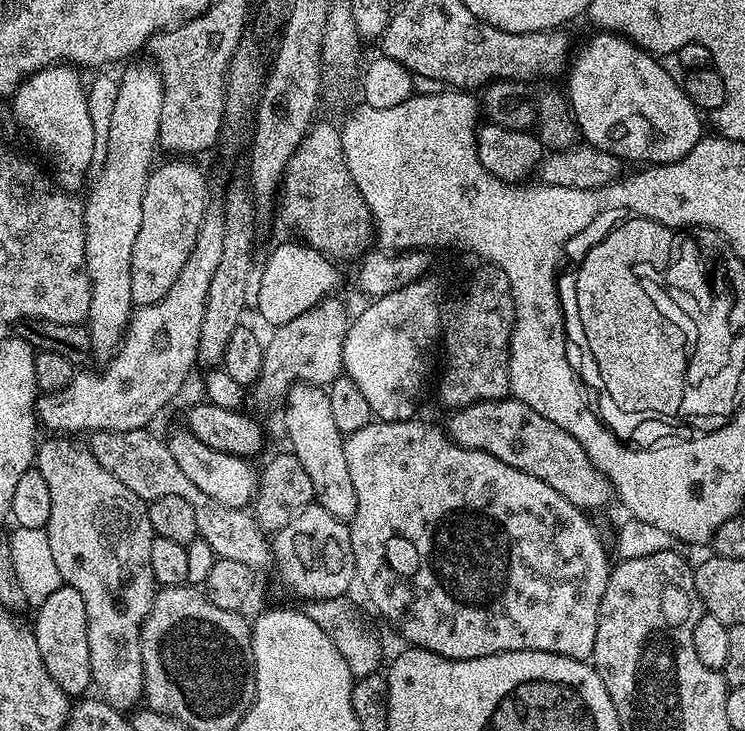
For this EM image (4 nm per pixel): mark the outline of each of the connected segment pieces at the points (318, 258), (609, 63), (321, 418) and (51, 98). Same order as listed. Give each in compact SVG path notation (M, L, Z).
M298 240L293 241L278 245L267 258L262 274L259 273L258 276L259 288L254 308L255 311L258 310L261 318L272 328L285 325L286 322L292 322L294 318L298 318L306 310L312 309L318 301L331 295L333 293L331 291L336 289L342 282L337 268L333 265L335 263L329 257L308 244Z
M607 30L595 33L580 48L580 53L573 55L567 69L568 88L566 95L572 108L572 116L580 128L580 135L587 143L598 150L606 150L620 157L625 162L641 160L644 166L669 164L684 160L690 150L700 141L701 109L690 102L684 93L681 81L676 80L659 64L653 53L646 52L632 40Z
M293 384L288 395L282 401L284 407L284 428L288 431L290 451L302 462L306 475L310 477L310 486L314 486L315 503L326 514L334 514L334 518L351 522L358 510L358 498L354 498L354 482L350 478L350 470L346 466L346 450L344 449L345 433L338 430L330 411L330 398L323 387L314 384Z
M61 62L51 68L43 68L28 77L23 84L17 86L16 91L10 97L12 113L16 121L25 133L32 135L32 140L44 151L46 159L52 163L51 175L61 188L76 194L85 187L84 175L91 173L94 168L94 126L90 122L90 110L88 109L88 93L85 81L80 81L80 76L75 67Z

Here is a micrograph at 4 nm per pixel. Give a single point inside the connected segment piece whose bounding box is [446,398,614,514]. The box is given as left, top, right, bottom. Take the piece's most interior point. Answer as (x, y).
(507, 428)

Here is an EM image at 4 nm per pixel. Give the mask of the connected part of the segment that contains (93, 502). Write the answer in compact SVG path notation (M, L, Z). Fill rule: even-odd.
M48 438L41 439L36 450L34 461L35 471L46 478L46 487L50 490L50 522L47 526L48 537L50 538L50 550L52 551L54 562L58 565L58 574L61 581L67 587L78 590L82 594L82 602L86 605L86 630L88 631L88 641L90 642L90 670L92 671L92 683L98 689L99 695L108 701L112 708L121 710L132 710L141 703L144 695L144 671L142 670L142 650L140 649L140 631L144 625L145 618L150 614L152 603L158 591L158 585L154 578L154 570L150 570L150 542L152 541L152 527L150 526L150 514L148 505L134 490L126 490L110 470L106 470L98 463L98 458L83 443L75 444L72 438Z

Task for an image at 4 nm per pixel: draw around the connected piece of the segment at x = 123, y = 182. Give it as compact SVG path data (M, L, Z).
M155 63L132 64L124 73L119 73L118 98L114 98L114 111L110 113L110 138L106 146L106 154L98 171L96 181L87 189L88 197L83 197L84 233L86 234L86 266L88 277L92 283L90 308L86 327L92 339L92 350L95 359L107 361L116 352L124 329L128 326L128 318L134 311L130 294L130 258L134 250L134 238L138 238L138 226L142 226L142 194L146 190L148 173L154 167L152 155L158 152L160 142L160 123L162 122L162 98L164 87L160 72Z

